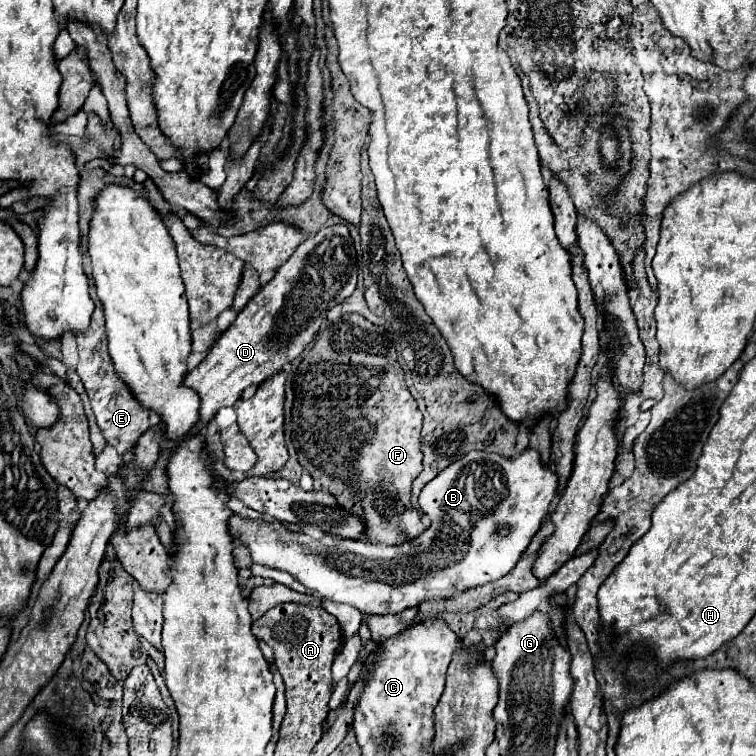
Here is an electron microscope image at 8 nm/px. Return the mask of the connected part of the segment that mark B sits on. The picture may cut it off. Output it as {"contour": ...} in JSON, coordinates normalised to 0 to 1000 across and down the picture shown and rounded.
{"contour":[[[696,594],[688,604],[683,607],[672,607],[672,604],[664,604],[664,602],[656,602],[656,599],[646,599],[646,597],[622,597],[619,602],[614,602],[611,607],[606,607],[603,612],[598,612],[595,618],[590,618],[587,623],[582,623],[556,652],[556,676],[561,681],[566,681],[571,687],[571,694],[548,716],[537,716],[532,721],[500,721],[500,718],[489,718],[489,716],[463,716],[463,713],[444,713],[444,710],[437,710],[437,708],[429,708],[426,713],[415,713],[410,708],[402,708],[402,705],[392,705],[392,702],[384,702],[381,700],[381,692],[362,702],[349,687],[331,687],[331,689],[323,689],[317,687],[315,681],[310,681],[304,687],[304,697],[307,697],[307,708],[312,716],[317,716],[320,721],[325,721],[333,731],[333,739],[336,745],[349,745],[354,750],[365,750],[365,753],[373,753],[373,755],[381,755],[386,763],[392,763],[402,776],[413,779],[421,790],[431,790],[437,795],[444,795],[444,798],[460,798],[460,800],[468,800],[471,806],[476,806],[479,811],[487,811],[487,813],[511,813],[511,811],[529,811],[540,803],[548,803],[548,800],[556,800],[558,795],[563,792],[571,792],[571,790],[585,790],[585,792],[593,792],[603,784],[611,784],[611,782],[619,782],[624,776],[632,776],[632,774],[640,774],[640,771],[648,771],[648,769],[656,769],[661,763],[667,763],[669,758],[675,758],[685,739],[690,737],[693,726],[698,724],[701,713],[712,705],[720,684],[728,679],[728,665],[730,660],[735,657],[738,652],[738,628],[717,610],[714,599],[709,594]]]}

